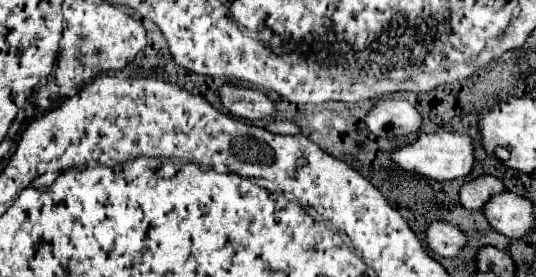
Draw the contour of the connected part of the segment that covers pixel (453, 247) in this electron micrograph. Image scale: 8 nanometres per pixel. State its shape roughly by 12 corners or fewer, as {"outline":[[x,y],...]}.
{"outline":[[442,221],[426,231],[430,249],[458,257],[468,243],[458,227]]}

